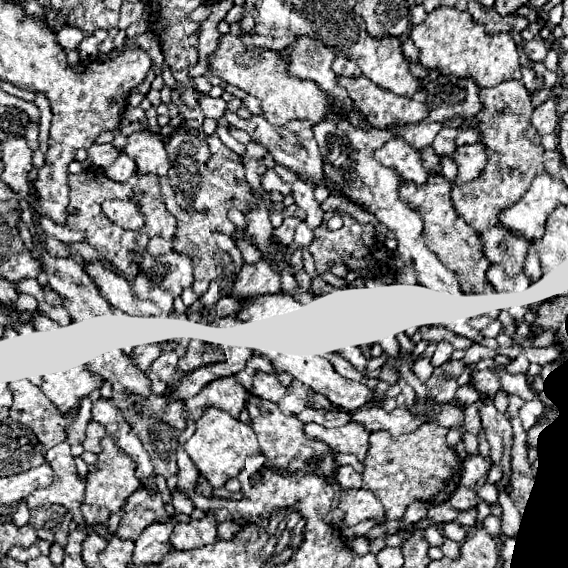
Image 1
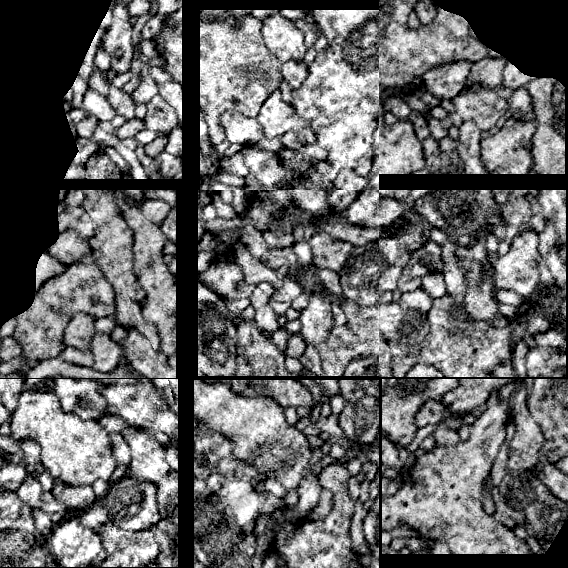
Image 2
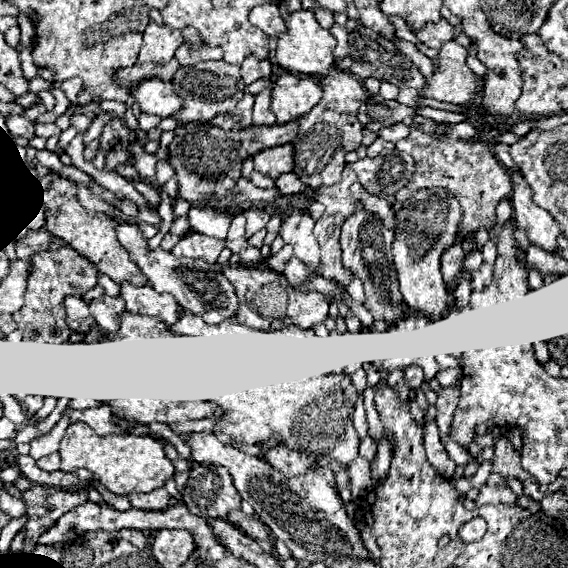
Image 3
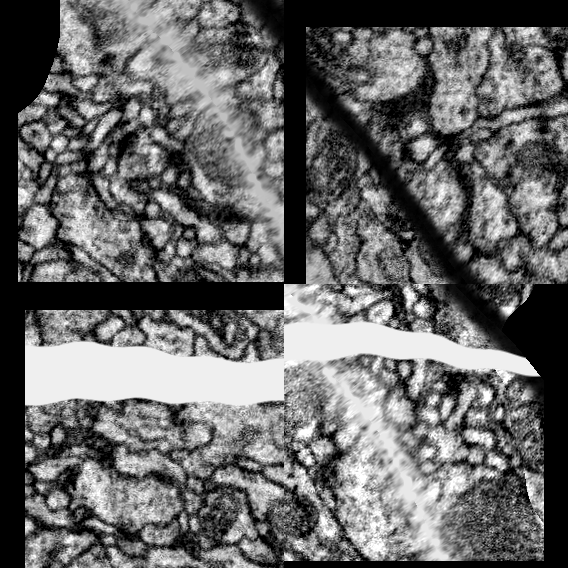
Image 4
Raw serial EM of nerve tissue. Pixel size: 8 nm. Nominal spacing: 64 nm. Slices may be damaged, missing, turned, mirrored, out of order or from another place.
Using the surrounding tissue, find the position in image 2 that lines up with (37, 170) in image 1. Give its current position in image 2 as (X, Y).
(506, 434)

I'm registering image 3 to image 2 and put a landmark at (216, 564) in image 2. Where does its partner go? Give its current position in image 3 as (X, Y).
(297, 538)

